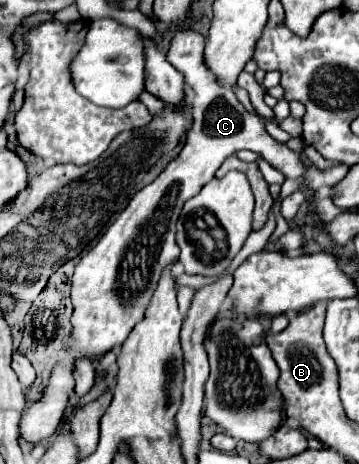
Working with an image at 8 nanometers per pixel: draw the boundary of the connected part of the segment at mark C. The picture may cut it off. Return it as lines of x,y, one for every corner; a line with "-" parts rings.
178,29
172,35
166,57
178,71
182,71
186,85
194,89
194,99
190,105
192,125
186,145
180,155
156,177
156,181
132,197
128,207
108,227
98,245
92,247
76,265
72,277
74,313
70,317
70,345
54,365
42,397
22,415
20,433
28,443
40,443
58,431
70,391
74,391
76,363
80,359
88,359
92,363
100,361
110,349
122,345
134,325
144,319
144,311
150,305
162,271
178,261
180,251
176,245
176,221
184,203
214,177
226,157
240,149
252,149
280,169
288,179
296,179
304,173
304,167
300,167
300,155
290,151
284,143
274,141
266,133
262,119
248,113
236,95
216,81
216,75
206,67
204,37
200,33
192,29

